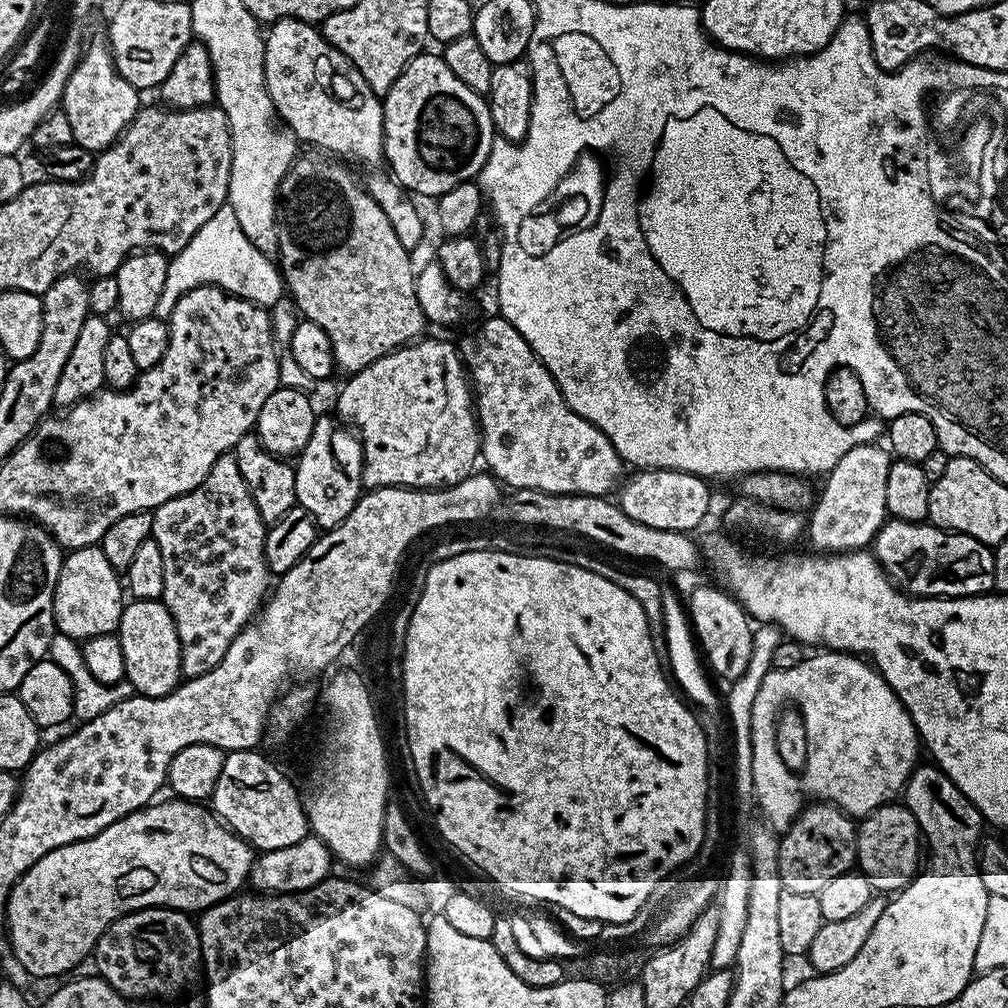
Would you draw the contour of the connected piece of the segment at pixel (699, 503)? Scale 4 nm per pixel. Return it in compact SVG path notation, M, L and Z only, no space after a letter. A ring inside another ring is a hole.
M646 468L633 471L631 474L632 477L629 475L619 485L618 503L621 510L630 514L634 522L642 522L642 526L654 526L654 530L678 530L692 534L707 518L708 511L712 508L712 492L708 489L709 481L705 477L665 468Z

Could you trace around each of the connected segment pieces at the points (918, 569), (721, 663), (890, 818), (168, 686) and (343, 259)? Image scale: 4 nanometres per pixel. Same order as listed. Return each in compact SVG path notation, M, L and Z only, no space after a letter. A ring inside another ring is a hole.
M891 518L884 521L874 541L874 555L884 572L901 592L920 594L932 576L956 576L960 584L968 584L972 576L989 575L994 558L989 545L979 544L974 538L959 534L942 534L935 526L902 526ZM928 527L928 528L924 528Z
M723 587L696 588L692 592L692 597L686 600L686 611L690 617L691 629L698 641L699 651L707 667L712 672L716 671L725 682L738 679L750 663L754 631L753 621L744 611L744 605Z
M893 802L863 817L856 833L856 862L877 893L895 894L905 888L922 864L922 837L912 811Z
M163 599L132 600L125 603L120 619L118 637L121 642L122 657L125 658L123 679L133 684L142 696L165 696L181 683L180 643L174 618L166 610Z
M314 154L318 156L304 156L301 155L297 160L293 162L293 164L290 166L290 170L287 174L284 175L282 178L282 182L280 183L280 191L278 193L278 203L276 206L276 214L274 217L274 225L276 224L276 248L278 251L280 251L280 260L278 256L278 264L279 267L282 269L282 275L284 278L284 282L287 288L287 291L290 293L290 300L292 296L292 300L294 303L297 304L298 307L300 307L300 316L303 317L305 320L309 320L310 322L314 322L318 326L322 326L322 330L326 330L326 334L330 338L330 342L332 343L332 358L335 364L335 367L337 369L340 368L342 371L344 371L344 374L351 374L353 372L361 372L362 369L364 369L366 366L370 366L372 363L374 363L378 358L382 358L386 354L390 354L393 352L396 348L402 348L405 344L411 344L413 341L417 339L421 335L420 332L423 330L424 326L426 327L426 319L423 314L422 306L419 305L418 302L418 294L416 293L416 276L411 273L410 270L410 258L408 257L409 251L404 249L402 246L402 243L398 242L398 237L396 234L394 234L394 229L392 226L390 226L390 221L388 218L386 218L386 214L383 213L383 210L381 206L378 206L378 203L370 196L368 193L367 188L365 188L365 185L361 183L360 180L356 181L354 177L351 176L350 173L347 172L346 169L343 168L341 161L336 158L325 158L323 155L320 154Z

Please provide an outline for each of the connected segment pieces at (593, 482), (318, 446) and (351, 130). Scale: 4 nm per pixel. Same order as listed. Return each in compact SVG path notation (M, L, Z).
M493 314L473 332L466 333L458 340L458 351L470 377L476 419L480 421L482 464L501 485L509 484L509 489L512 490L525 488L559 496L607 497L608 491L612 487L613 491L621 483L626 465L620 459L618 450L614 450L610 438L606 438L606 434L602 434L598 426L579 416L568 405L550 370L546 370L526 338L522 338L522 334L518 334L518 330L514 330L508 320L499 314Z
M321 415L310 434L310 442L298 453L301 464L296 469L296 502L314 518L317 529L327 530L338 526L348 517L350 510L362 495L362 476L348 464L363 465L364 445L351 427L345 426L339 419Z
M286 18L275 21L269 28L272 29L267 29L264 37L264 85L277 117L288 131L297 141L304 143L305 140L325 153L340 158L353 156L364 164L379 165L376 163L384 160L384 106L381 97L366 86L366 78L358 74L356 67L332 45L317 25Z

